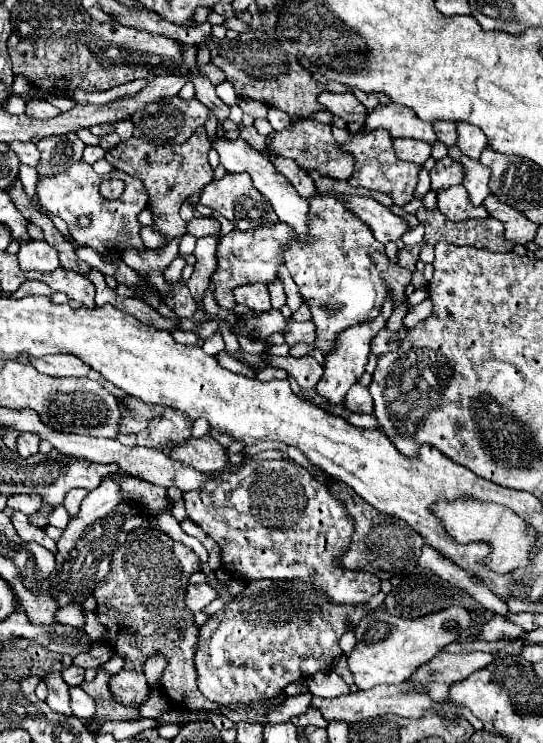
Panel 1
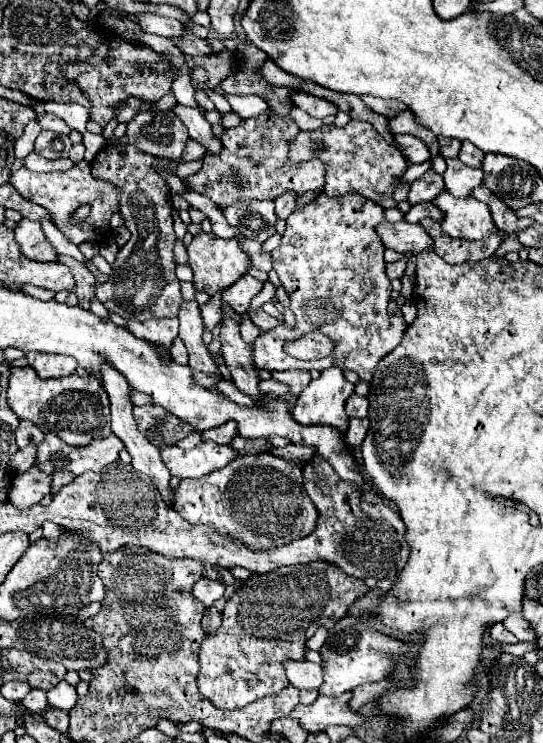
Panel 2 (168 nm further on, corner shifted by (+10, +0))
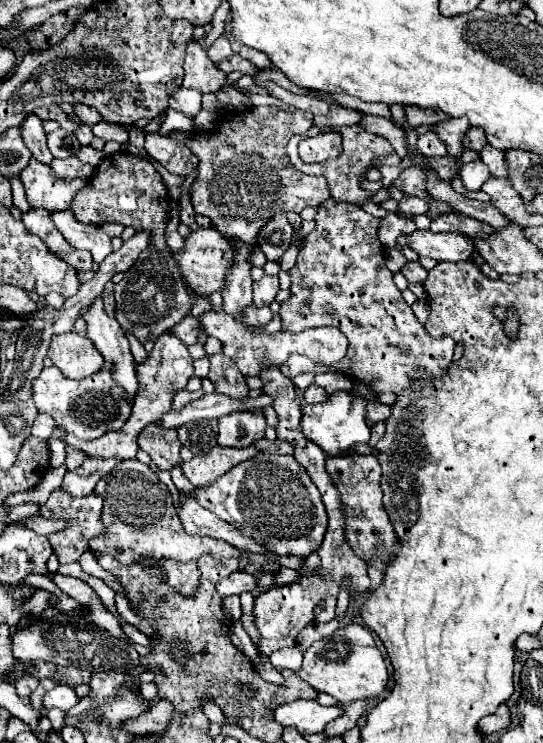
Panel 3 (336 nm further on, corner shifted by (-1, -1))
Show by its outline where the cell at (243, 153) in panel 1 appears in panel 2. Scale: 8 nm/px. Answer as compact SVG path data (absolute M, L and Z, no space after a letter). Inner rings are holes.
M175 105L173 113L185 123L185 127L189 129L189 137L193 137L195 141L203 143L207 147L209 153L213 151L221 151L221 141L217 137L213 137L211 133L211 125L207 123L207 119L203 117L203 113L199 111L199 107L185 107L185 105Z

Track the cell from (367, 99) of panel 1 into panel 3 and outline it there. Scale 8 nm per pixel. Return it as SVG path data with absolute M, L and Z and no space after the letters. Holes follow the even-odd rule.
M404 106L404 116L410 126L420 126L420 124L436 124L442 120L448 120L448 116L442 110L434 108L420 108L420 106Z

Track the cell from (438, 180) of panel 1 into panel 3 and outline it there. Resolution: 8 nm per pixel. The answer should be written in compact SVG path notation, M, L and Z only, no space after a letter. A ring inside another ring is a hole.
M404 196L400 200L400 212L404 214L426 214L428 212L428 202L418 196Z

